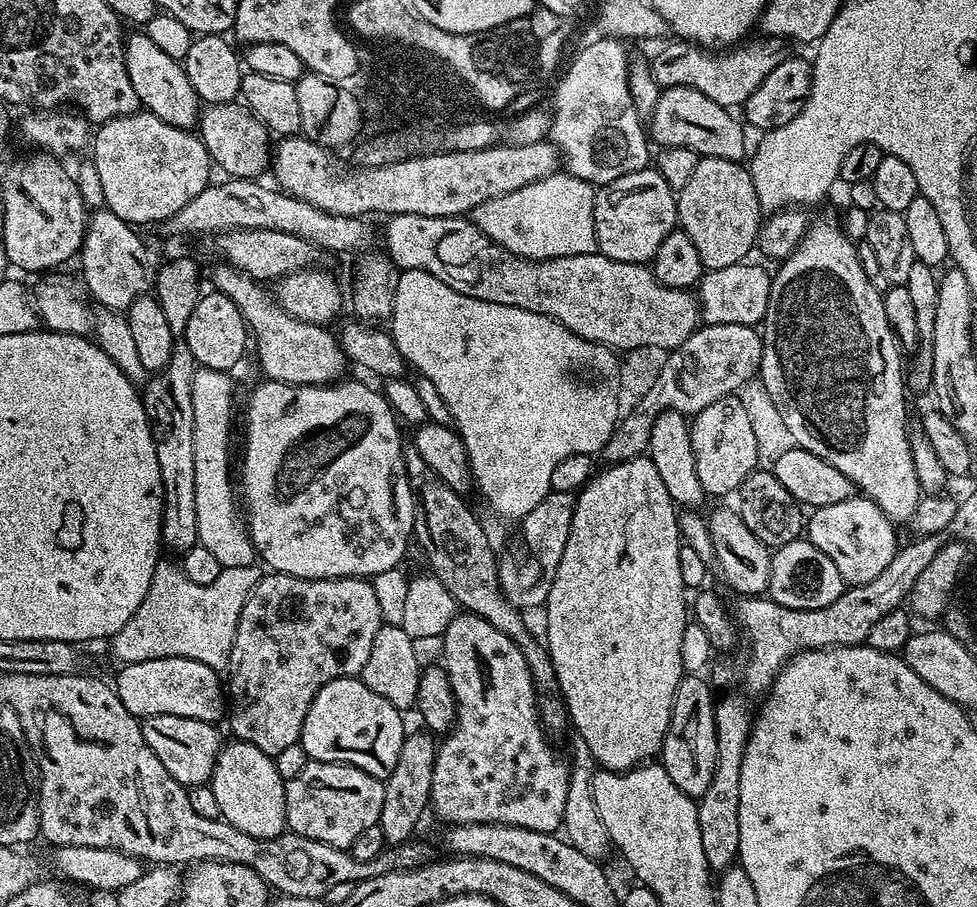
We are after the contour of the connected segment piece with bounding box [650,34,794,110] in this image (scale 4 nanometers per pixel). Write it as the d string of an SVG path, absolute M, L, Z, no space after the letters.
M763 34L753 35L727 50L717 52L679 38L673 41L673 44L666 45L656 57L651 57L650 60L652 73L660 83L661 89L672 88L676 84L690 86L694 90L702 90L706 98L718 102L718 106L729 110L736 110L743 106L750 98L750 94L754 94L754 90L762 86L764 79L780 63L786 62L794 52L793 45L781 36Z

